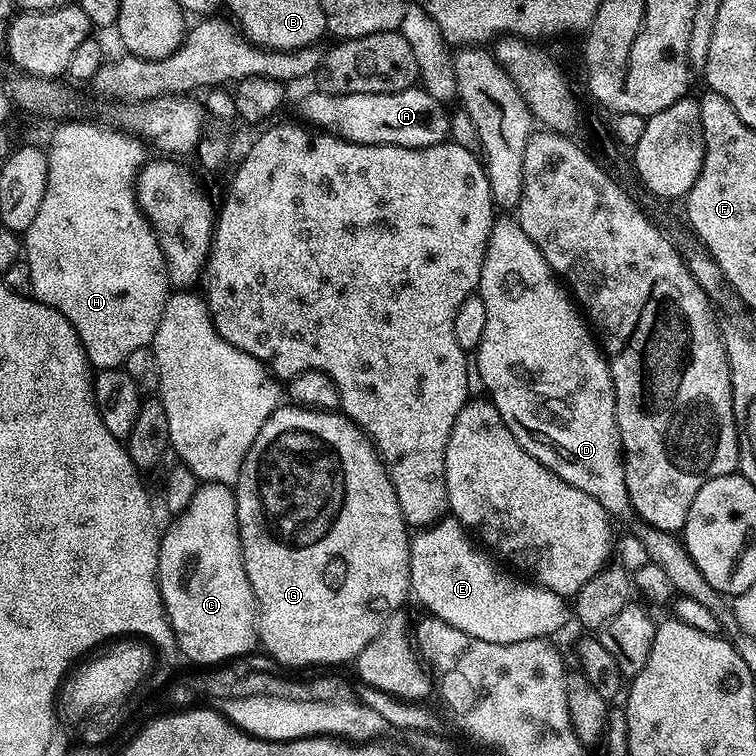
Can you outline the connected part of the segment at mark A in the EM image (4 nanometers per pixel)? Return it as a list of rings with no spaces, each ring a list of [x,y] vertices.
[[[413,86],[401,92],[390,94],[330,94],[323,90],[315,90],[304,100],[304,112],[310,116],[315,127],[341,136],[355,144],[385,144],[386,146],[402,146],[403,148],[429,148],[435,144],[443,144],[448,136],[448,112],[441,101],[432,97],[424,87]]]

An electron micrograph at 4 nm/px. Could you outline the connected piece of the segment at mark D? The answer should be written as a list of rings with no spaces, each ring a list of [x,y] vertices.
[[[497,219],[482,262],[478,295],[486,306],[486,330],[474,353],[487,399],[498,410],[501,422],[518,438],[542,466],[578,490],[590,494],[617,521],[633,519],[630,494],[626,490],[624,457],[616,421],[616,391],[612,370],[589,321],[554,275],[542,250],[526,238],[519,222]]]

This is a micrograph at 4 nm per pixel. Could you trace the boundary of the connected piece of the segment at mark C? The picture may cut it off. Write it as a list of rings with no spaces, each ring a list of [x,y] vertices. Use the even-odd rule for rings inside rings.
[[[204,484],[197,487],[190,506],[175,517],[160,538],[158,570],[160,597],[164,599],[164,614],[172,623],[172,633],[176,636],[176,647],[181,657],[204,666],[220,666],[232,662],[235,656],[244,656],[258,648],[258,609],[256,595],[246,578],[236,494],[227,484]]]

